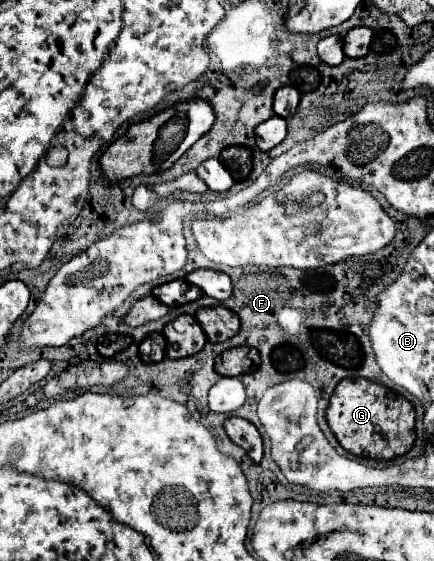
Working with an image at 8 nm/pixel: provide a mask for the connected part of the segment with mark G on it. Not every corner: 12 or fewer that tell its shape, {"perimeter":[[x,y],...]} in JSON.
{"perimeter":[[343,379],[327,409],[339,445],[389,461],[415,441],[413,405]]}

